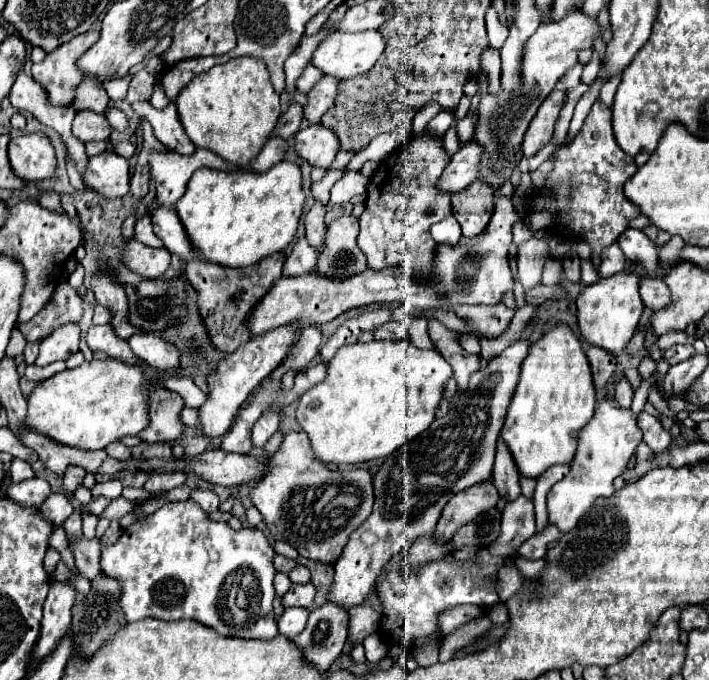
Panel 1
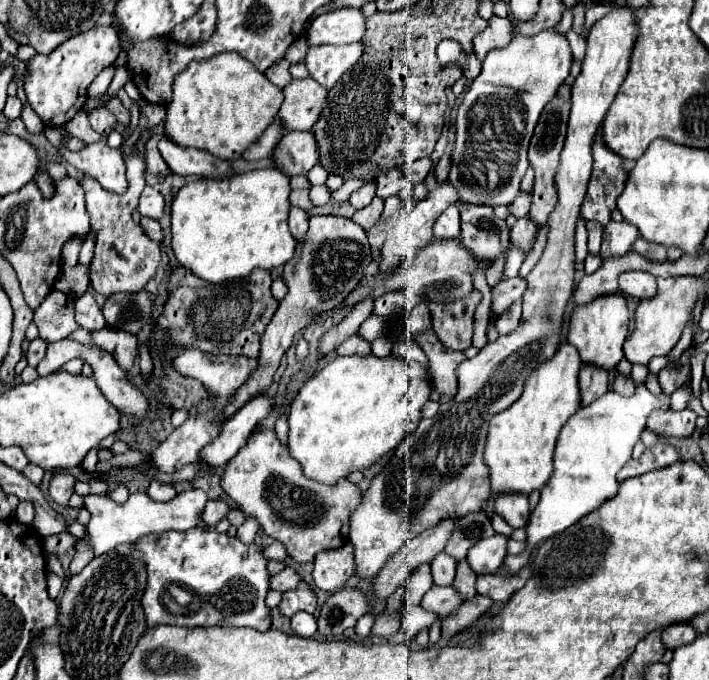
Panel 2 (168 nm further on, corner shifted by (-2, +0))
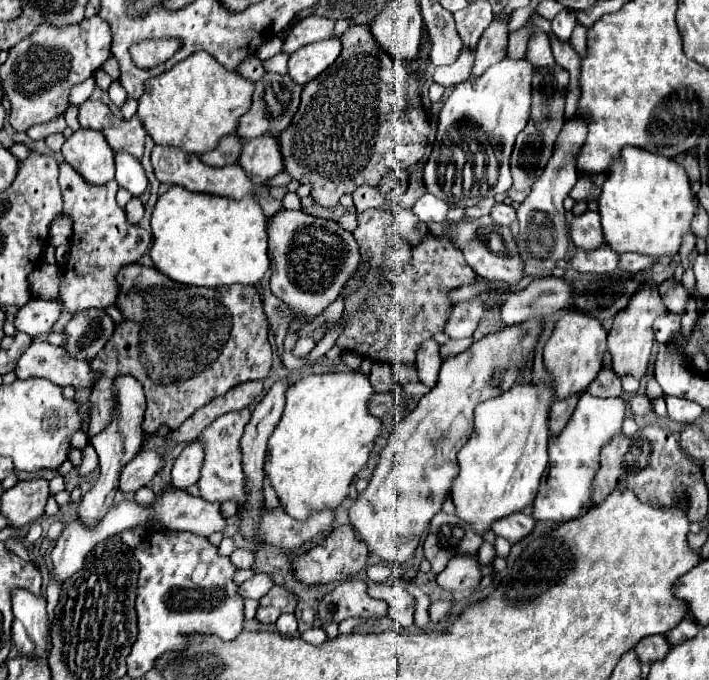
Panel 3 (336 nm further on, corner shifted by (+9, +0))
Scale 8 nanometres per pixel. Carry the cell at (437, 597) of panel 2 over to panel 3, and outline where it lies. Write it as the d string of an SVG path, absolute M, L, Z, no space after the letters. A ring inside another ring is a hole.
M373 584L369 588L373 598L381 598L389 604L389 616L397 620L405 630L413 628L413 612L415 612L415 596L399 586L389 584Z

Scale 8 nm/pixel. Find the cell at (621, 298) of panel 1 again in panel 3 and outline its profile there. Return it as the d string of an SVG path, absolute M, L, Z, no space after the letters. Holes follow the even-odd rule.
M569 310L555 324L549 342L543 348L543 360L551 376L557 376L557 398L569 396L573 392L583 392L595 380L597 372L603 368L603 354L607 350L607 330L603 324L579 310Z

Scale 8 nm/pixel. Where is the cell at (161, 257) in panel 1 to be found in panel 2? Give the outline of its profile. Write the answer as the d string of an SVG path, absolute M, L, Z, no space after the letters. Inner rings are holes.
M133 153L124 159L126 174L128 177L128 190L124 194L110 194L96 180L90 176L84 176L80 180L84 194L86 194L86 212L90 216L92 232L96 234L96 250L90 264L90 286L104 296L126 292L134 294L140 292L146 282L154 276L158 264L160 264L160 246L158 242L150 240L140 224L132 220L132 212L138 206L138 196L144 188L144 156Z

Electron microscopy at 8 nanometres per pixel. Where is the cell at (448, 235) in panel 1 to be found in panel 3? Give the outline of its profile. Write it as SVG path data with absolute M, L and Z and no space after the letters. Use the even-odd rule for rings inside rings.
M423 194L415 204L413 204L413 212L425 222L445 222L445 216L449 212L449 204L445 204L443 200L435 198L433 194Z

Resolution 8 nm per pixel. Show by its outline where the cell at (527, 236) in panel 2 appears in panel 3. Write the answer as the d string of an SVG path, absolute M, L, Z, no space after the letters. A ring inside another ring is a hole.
M495 204L493 212L491 212L491 218L493 218L499 226L511 226L511 224L517 220L517 212L515 212L513 206Z

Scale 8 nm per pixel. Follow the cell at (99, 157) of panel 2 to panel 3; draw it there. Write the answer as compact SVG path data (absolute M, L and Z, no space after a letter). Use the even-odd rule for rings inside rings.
M79 128L67 138L61 154L89 184L103 186L113 180L113 150L103 132Z

